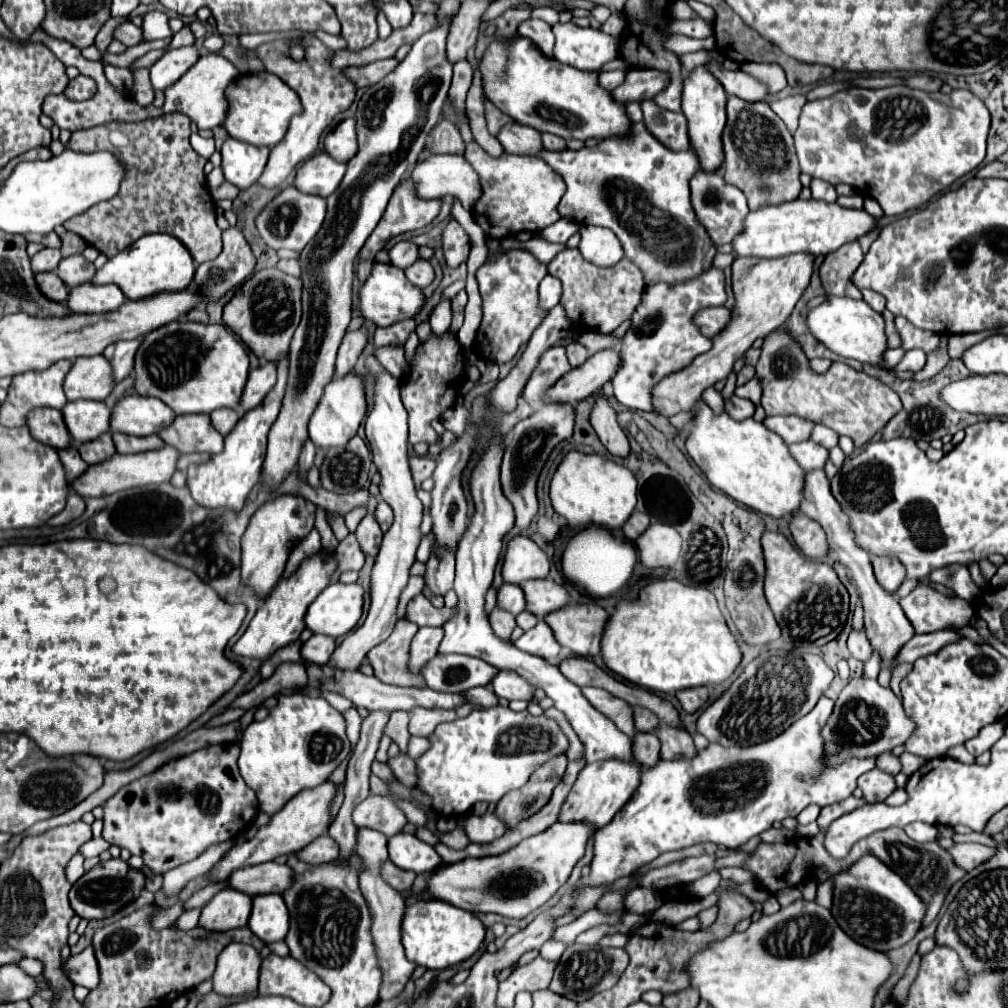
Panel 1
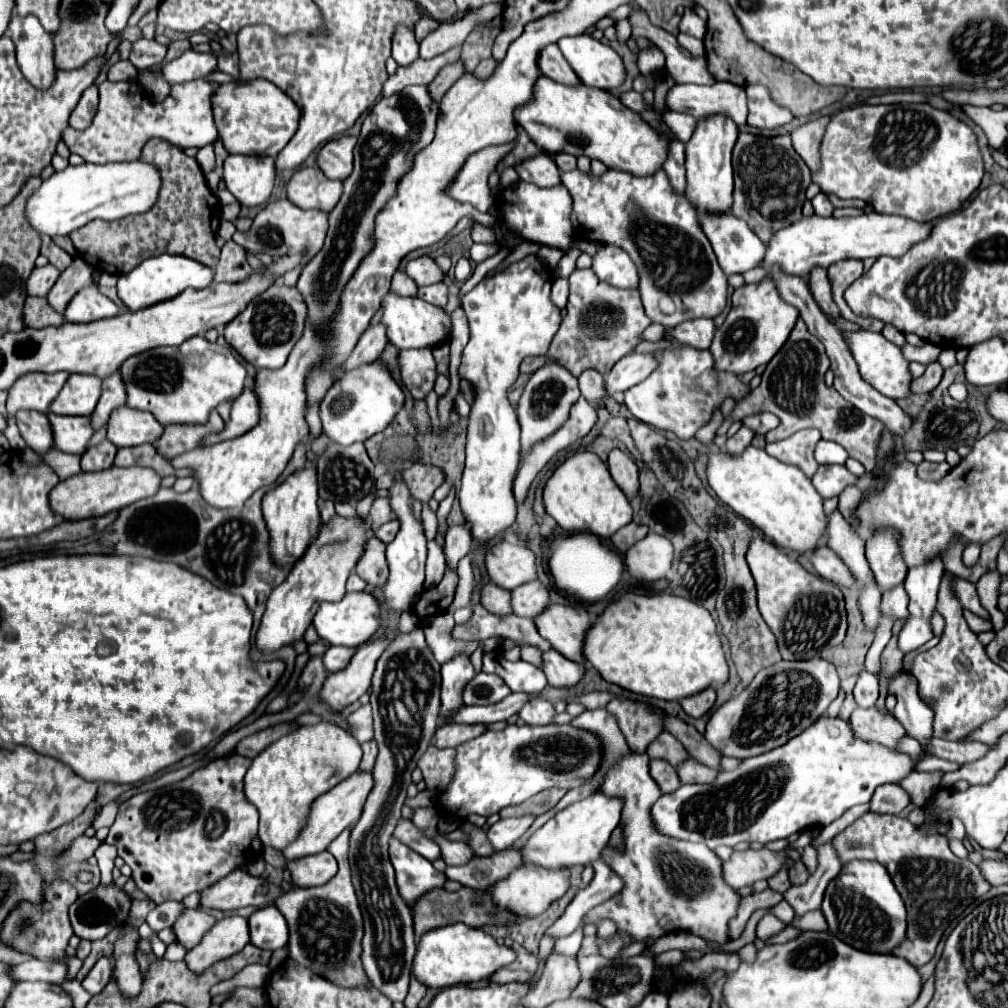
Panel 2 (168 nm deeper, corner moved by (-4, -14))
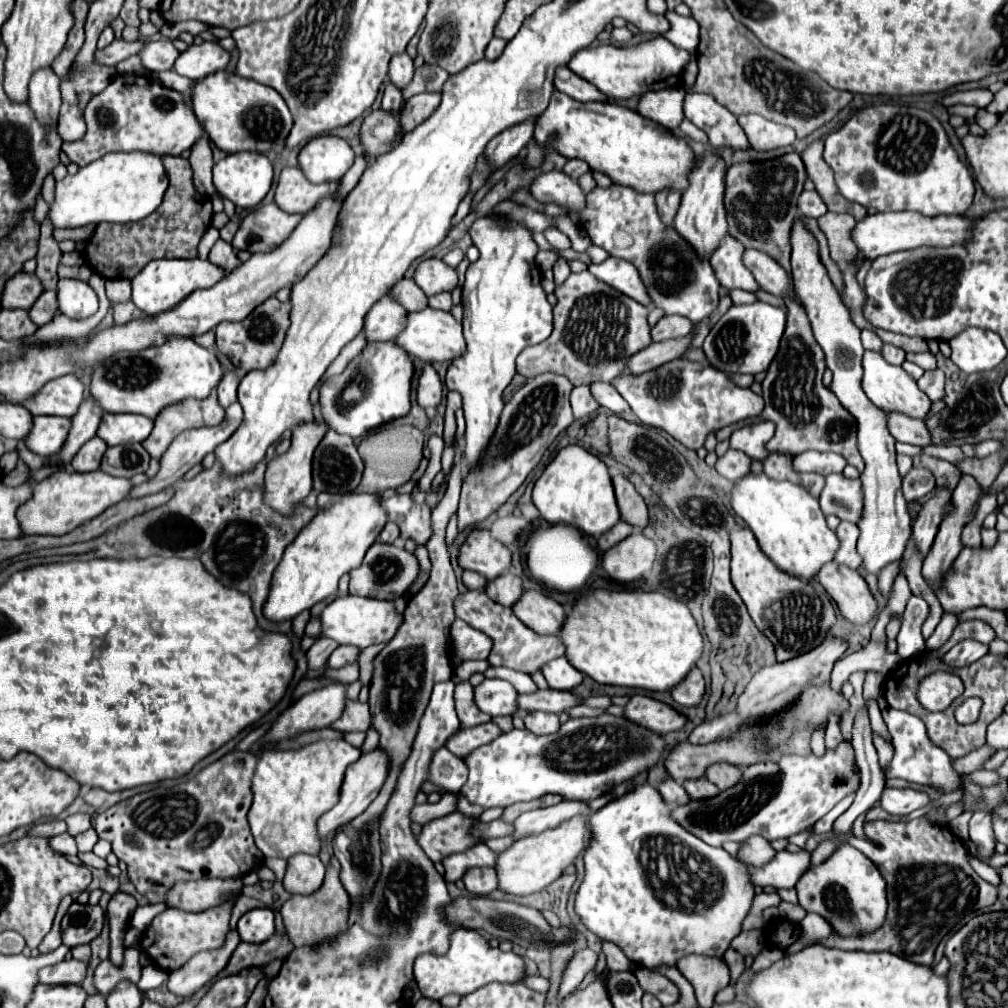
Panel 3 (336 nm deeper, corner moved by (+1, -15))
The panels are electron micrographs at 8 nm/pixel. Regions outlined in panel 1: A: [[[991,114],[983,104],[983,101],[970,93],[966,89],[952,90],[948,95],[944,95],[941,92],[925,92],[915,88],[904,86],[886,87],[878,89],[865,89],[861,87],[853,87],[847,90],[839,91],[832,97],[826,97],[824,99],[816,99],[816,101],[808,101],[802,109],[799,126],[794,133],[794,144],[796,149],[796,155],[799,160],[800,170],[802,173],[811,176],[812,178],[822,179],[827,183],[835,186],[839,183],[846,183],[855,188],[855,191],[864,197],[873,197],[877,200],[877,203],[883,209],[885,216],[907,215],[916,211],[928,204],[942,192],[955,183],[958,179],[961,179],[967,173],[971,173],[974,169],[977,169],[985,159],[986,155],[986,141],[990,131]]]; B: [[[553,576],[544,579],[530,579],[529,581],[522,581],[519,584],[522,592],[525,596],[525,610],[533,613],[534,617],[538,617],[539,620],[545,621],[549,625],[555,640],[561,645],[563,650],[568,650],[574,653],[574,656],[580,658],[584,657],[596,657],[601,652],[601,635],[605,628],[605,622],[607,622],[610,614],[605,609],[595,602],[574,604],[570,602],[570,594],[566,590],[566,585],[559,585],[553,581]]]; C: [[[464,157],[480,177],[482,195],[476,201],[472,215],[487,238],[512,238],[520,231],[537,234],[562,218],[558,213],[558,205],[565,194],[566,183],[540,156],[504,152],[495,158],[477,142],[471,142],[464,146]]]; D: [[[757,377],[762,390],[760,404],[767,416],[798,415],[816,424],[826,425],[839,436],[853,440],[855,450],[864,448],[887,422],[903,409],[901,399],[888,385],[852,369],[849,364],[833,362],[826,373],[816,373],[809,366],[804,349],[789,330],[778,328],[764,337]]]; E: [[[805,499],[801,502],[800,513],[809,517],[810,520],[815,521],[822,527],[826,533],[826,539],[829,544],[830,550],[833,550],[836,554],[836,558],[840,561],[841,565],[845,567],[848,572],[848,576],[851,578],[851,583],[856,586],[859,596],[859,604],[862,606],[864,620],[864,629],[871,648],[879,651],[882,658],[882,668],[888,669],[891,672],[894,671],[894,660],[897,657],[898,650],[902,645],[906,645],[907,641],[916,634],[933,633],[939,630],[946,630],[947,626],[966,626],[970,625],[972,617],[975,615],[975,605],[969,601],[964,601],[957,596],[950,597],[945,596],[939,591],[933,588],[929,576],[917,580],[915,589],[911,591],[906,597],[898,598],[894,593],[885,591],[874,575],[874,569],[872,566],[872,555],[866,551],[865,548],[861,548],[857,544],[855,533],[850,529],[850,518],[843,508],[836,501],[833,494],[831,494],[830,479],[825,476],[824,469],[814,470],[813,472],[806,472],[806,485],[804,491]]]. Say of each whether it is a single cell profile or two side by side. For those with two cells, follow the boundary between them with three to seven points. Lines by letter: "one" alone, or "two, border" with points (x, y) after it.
A: one
B: two, border (570, 603), (555, 608), (541, 619)
C: one
D: one
E: two, border (898, 598), (898, 604), (915, 634)

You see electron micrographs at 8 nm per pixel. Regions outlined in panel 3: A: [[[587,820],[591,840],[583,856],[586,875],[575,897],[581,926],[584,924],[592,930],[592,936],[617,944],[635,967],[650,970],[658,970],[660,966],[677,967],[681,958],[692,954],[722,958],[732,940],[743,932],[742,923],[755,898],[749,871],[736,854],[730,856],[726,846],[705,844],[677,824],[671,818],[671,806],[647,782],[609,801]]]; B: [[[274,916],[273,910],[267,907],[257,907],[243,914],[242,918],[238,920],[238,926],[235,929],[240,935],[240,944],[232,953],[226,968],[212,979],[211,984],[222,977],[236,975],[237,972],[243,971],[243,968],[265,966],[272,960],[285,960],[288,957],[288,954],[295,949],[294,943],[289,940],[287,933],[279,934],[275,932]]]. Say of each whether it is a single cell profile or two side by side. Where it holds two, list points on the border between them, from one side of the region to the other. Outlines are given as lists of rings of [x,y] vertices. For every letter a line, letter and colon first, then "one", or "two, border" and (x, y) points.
A: one
B: two, border (274, 930), (271, 935), (260, 943), (241, 941)

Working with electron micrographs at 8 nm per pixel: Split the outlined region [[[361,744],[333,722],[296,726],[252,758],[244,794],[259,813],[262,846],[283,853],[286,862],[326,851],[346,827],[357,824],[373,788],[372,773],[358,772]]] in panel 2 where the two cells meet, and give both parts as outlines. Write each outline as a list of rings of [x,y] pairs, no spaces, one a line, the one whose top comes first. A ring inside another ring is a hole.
[[[328,721],[296,726],[252,758],[244,778],[244,794],[259,813],[262,846],[280,851],[296,841],[313,801],[358,772],[361,758],[361,744],[353,734]]]
[[[356,772],[347,777],[327,791],[326,794],[317,797],[313,804],[310,805],[309,814],[303,829],[299,832],[296,841],[290,845],[286,845],[285,849],[279,852],[283,853],[286,862],[300,859],[300,857],[308,857],[308,855],[316,855],[326,851],[329,844],[342,833],[346,827],[357,824],[359,817],[363,812],[363,807],[373,788],[372,773]]]

